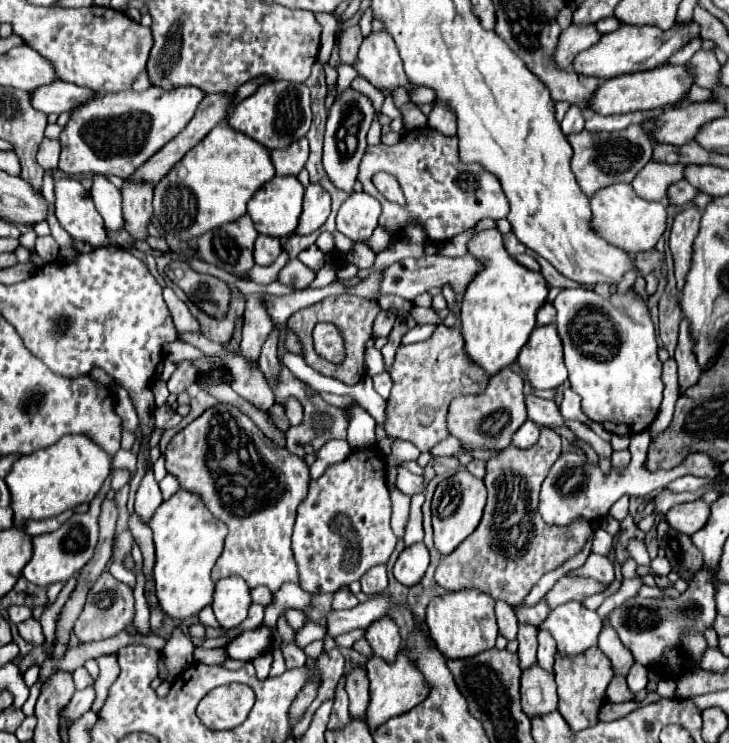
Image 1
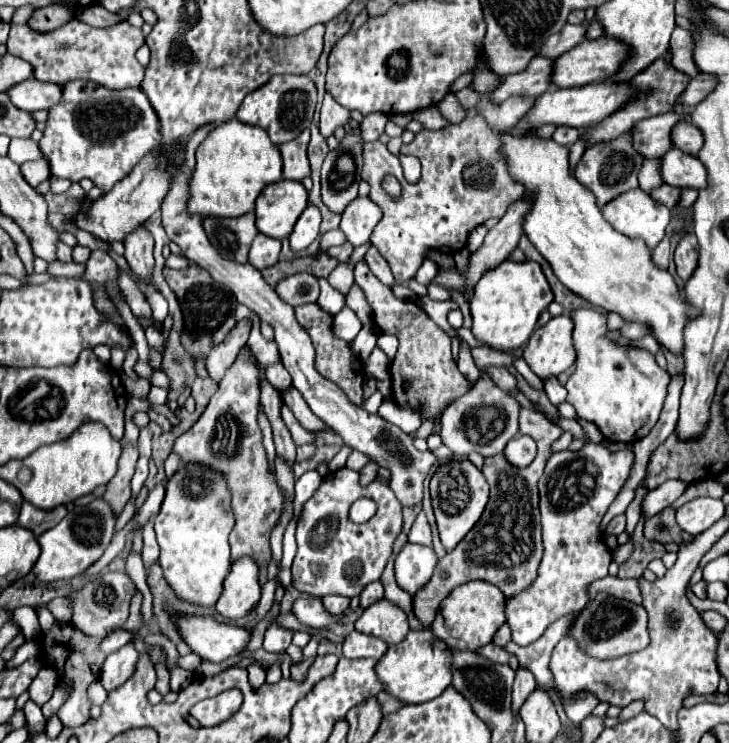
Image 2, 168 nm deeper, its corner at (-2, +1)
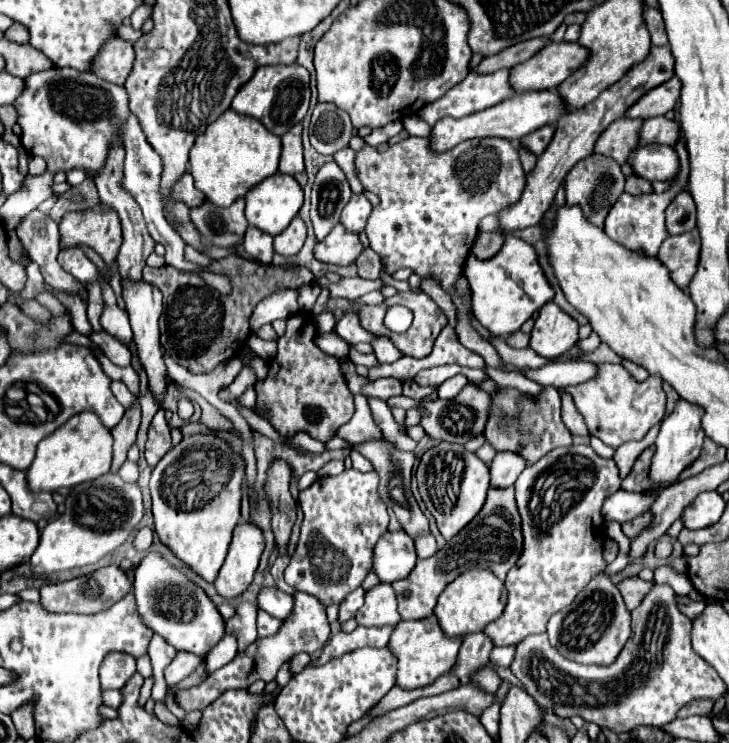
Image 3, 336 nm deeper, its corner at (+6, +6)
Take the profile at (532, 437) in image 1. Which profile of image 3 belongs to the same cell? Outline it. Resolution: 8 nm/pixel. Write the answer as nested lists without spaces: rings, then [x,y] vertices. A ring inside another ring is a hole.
[[[498,452],[490,464],[490,484],[500,488],[512,486],[524,468],[524,460],[520,460],[520,456],[514,456],[514,452]]]

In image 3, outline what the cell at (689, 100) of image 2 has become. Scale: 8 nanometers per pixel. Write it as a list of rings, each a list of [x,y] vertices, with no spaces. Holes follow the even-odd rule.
[[[674,76],[668,82],[656,86],[648,94],[644,94],[628,112],[628,118],[652,118],[662,116],[674,110],[676,102],[680,100],[680,80]]]

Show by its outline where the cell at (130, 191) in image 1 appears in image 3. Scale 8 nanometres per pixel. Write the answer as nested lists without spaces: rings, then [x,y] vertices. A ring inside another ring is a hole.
[[[122,280],[122,300],[124,300],[126,312],[130,316],[130,326],[132,326],[132,332],[134,332],[134,342],[136,342],[136,348],[138,348],[140,362],[144,364],[148,378],[150,378],[150,388],[152,388],[156,400],[160,402],[164,398],[164,392],[166,392],[166,382],[164,382],[166,366],[164,366],[162,352],[160,352],[160,346],[158,346],[158,338],[160,338],[158,318],[162,314],[160,290],[154,284],[148,284],[146,280]]]

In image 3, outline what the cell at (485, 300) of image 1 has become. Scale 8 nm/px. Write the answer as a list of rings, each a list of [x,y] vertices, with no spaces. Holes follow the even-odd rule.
[[[508,236],[502,250],[490,260],[478,260],[472,252],[466,258],[464,274],[470,282],[472,290],[472,312],[478,322],[490,330],[494,336],[514,334],[520,326],[546,302],[554,298],[554,290],[550,288],[534,248],[520,238]]]

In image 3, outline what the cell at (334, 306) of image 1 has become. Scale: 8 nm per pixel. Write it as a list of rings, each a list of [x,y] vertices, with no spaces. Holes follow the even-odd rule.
[[[296,312],[286,320],[286,334],[278,338],[278,352],[270,360],[268,378],[256,384],[256,404],[268,410],[270,424],[280,434],[306,432],[326,442],[354,414],[354,396],[348,388],[340,360],[316,348],[312,320],[306,312]],[[278,368],[278,370],[276,370]]]

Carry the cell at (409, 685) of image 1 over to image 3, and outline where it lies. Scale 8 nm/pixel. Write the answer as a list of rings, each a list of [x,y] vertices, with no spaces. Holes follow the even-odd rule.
[[[430,616],[424,620],[398,622],[388,642],[388,648],[392,648],[392,654],[398,658],[396,684],[404,690],[416,690],[416,688],[424,688],[432,684],[434,680],[444,676],[444,672],[448,672],[454,666],[460,642],[462,638],[450,638],[440,630],[436,616]]]

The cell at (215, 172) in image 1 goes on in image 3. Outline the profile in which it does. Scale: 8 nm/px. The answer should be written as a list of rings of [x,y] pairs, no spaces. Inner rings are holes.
[[[234,110],[224,112],[216,124],[210,124],[204,134],[196,138],[190,152],[190,174],[196,188],[206,196],[208,202],[228,208],[258,182],[278,172],[280,138],[264,128],[254,118],[240,116]]]

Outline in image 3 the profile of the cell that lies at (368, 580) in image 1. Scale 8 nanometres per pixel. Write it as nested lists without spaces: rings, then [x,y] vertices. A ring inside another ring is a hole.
[[[360,586],[360,588],[356,588],[356,592],[350,592],[344,598],[344,602],[340,604],[340,614],[338,614],[340,622],[344,622],[348,618],[354,618],[354,614],[358,612],[358,608],[364,604],[364,594],[366,594],[366,590]]]

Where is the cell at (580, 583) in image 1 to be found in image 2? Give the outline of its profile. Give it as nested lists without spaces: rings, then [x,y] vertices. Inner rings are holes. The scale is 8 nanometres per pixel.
[[[604,577],[596,583],[592,583],[590,591],[590,599],[596,597],[598,591],[608,591],[614,597],[620,599],[628,599],[632,603],[642,605],[642,593],[640,593],[640,583],[636,579],[620,579],[620,577]]]

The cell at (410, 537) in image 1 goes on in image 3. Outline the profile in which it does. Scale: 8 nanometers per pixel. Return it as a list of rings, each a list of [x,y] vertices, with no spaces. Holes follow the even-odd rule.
[[[428,532],[428,536],[420,536],[420,540],[414,540],[414,544],[416,544],[418,558],[428,558],[436,552],[436,540],[430,532]]]

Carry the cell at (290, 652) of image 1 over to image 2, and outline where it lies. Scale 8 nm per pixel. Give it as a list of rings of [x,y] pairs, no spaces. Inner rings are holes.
[[[272,623],[268,629],[266,629],[266,635],[264,635],[264,651],[268,653],[284,653],[288,649],[288,645],[292,643],[292,635],[294,631],[292,629],[286,629],[278,623]]]

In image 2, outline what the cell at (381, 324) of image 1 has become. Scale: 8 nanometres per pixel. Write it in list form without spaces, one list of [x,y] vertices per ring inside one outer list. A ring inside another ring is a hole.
[[[364,325],[362,331],[356,335],[356,339],[350,343],[350,349],[352,353],[360,359],[360,361],[366,361],[370,351],[376,347],[376,337],[378,337],[378,331],[374,325]]]

